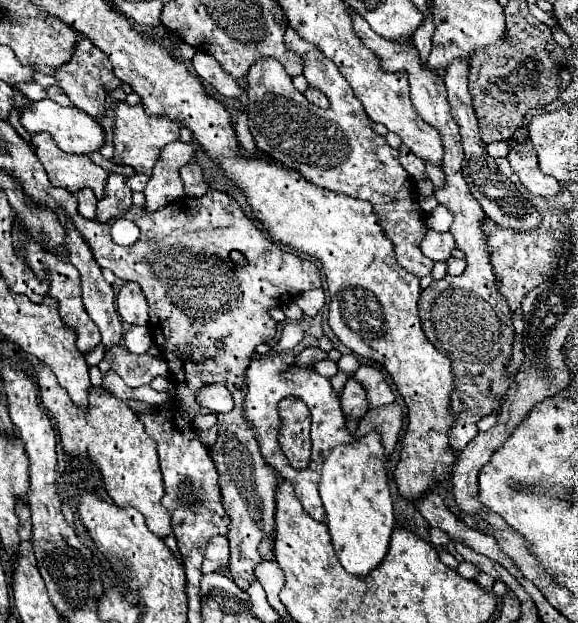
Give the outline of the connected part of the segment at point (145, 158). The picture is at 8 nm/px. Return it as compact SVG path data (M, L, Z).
M107 93L107 109L115 111L115 129L113 129L113 145L115 145L115 163L125 163L131 165L135 171L151 175L155 163L159 161L161 149L167 143L173 143L179 139L179 125L175 121L169 121L167 117L147 117L143 105L127 105L117 103L109 93Z

